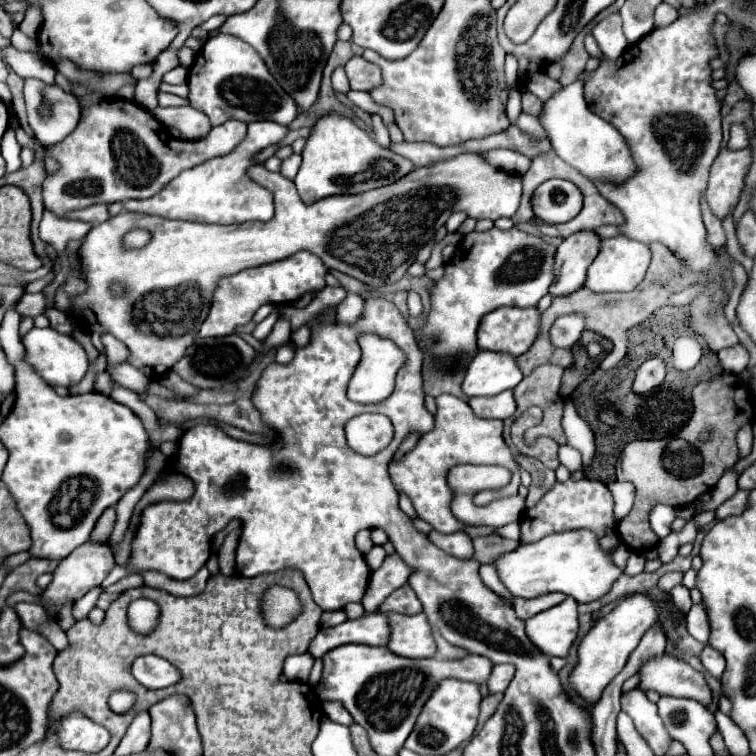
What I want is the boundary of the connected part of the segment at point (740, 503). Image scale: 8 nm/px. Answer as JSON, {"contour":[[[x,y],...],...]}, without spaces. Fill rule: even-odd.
{"contour":[[[738,490],[730,500],[726,500],[722,506],[718,506],[716,518],[722,520],[722,518],[728,518],[728,516],[742,514],[742,510],[746,508],[746,498],[748,498],[748,492],[746,490]]]}

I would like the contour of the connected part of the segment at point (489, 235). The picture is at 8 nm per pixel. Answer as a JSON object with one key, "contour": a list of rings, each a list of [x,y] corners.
{"contour":[[[518,228],[470,232],[458,244],[446,274],[432,288],[432,312],[422,330],[422,342],[432,356],[456,358],[476,348],[476,330],[484,314],[500,306],[530,308],[548,294],[554,282],[556,248],[536,234]]]}

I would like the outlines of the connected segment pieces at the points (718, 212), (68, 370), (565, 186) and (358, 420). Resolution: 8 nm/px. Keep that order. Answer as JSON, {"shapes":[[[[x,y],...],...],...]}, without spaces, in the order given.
{"shapes":[[[[722,148],[710,170],[710,182],[706,188],[706,202],[718,220],[724,220],[738,204],[744,178],[752,164],[752,148],[742,150]]],[[[32,328],[24,336],[24,348],[26,348],[26,360],[50,386],[70,388],[78,384],[86,374],[86,350],[82,348],[82,344],[76,342],[72,336],[56,332],[54,328]]],[[[546,180],[532,194],[534,216],[546,224],[562,224],[582,210],[582,194],[568,180]]],[[[360,414],[346,422],[346,440],[360,454],[376,454],[390,444],[394,428],[382,414]]]]}

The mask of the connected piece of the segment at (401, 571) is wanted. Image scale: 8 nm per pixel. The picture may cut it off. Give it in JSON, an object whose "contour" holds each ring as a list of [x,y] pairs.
{"contour":[[[390,554],[384,560],[384,564],[378,570],[374,570],[370,576],[368,590],[362,598],[366,612],[378,610],[382,600],[386,600],[400,586],[404,586],[408,582],[408,578],[412,576],[412,572],[414,570],[398,554]]]}

